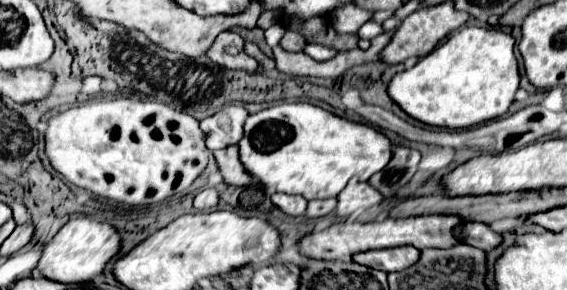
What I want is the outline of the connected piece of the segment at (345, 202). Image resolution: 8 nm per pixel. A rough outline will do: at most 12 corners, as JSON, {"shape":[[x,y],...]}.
{"shape":[[357,179],[337,195],[335,215],[345,219],[383,201]]}

